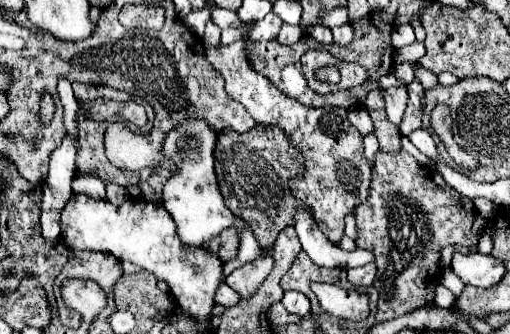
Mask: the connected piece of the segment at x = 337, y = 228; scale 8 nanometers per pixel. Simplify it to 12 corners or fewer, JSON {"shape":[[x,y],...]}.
{"shape":[[241,39],[207,47],[227,95],[303,157],[291,193],[339,245],[369,197],[363,137],[251,69]]}

